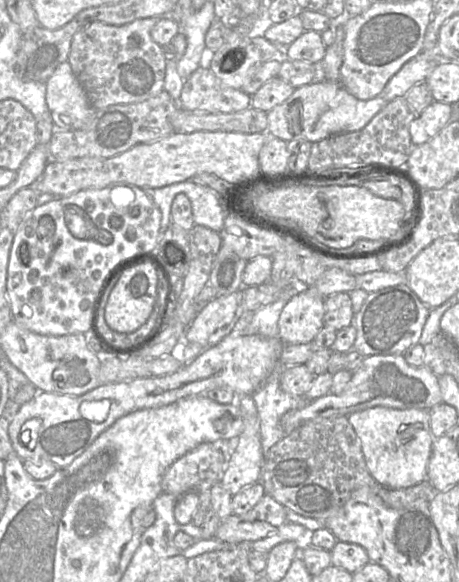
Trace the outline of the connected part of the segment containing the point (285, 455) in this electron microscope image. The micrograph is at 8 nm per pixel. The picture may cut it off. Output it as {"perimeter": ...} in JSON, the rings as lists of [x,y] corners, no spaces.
{"perimeter":[[[347,416],[315,418],[303,423],[289,435],[286,435],[268,451],[263,462],[259,482],[263,485],[265,494],[274,498],[286,510],[314,518],[323,523],[327,518],[337,513],[354,491],[363,486],[368,486],[386,506],[393,509],[404,508],[418,499],[430,501],[436,492],[428,480],[403,489],[391,489],[379,484],[366,467],[360,440]]]}

